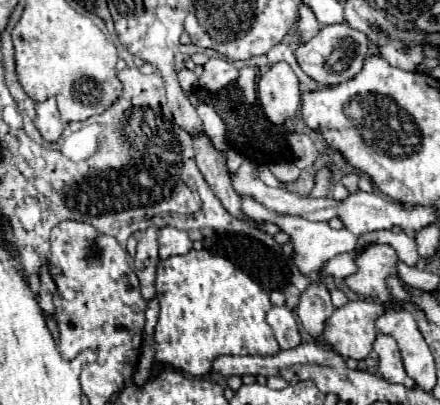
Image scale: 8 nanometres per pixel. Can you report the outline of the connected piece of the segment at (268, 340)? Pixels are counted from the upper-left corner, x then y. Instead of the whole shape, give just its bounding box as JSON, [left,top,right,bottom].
[155,250,279,376]

